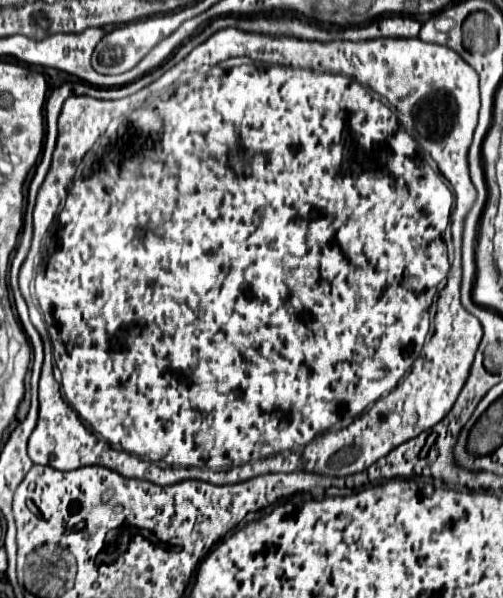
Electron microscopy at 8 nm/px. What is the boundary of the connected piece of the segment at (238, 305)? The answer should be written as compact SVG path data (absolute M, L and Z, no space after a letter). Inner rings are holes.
M222 29L222 31L214 33L208 41L204 41L202 45L192 49L188 57L184 57L180 63L176 63L172 69L168 69L158 81L150 83L148 87L140 89L138 93L134 93L130 97L118 100L68 97L64 101L64 107L62 107L60 119L58 119L58 143L56 143L56 149L54 149L52 165L50 165L50 171L48 171L40 191L38 191L38 199L36 199L36 207L34 207L34 241L32 241L32 249L30 249L30 255L26 257L24 265L20 268L18 278L19 289L21 294L24 295L24 299L26 299L30 320L41 335L44 345L44 361L38 388L38 425L36 425L36 429L30 435L30 441L28 441L28 455L30 455L30 459L34 463L38 463L38 465L48 465L48 467L54 467L54 469L60 469L60 471L72 471L72 469L80 469L84 465L102 465L102 467L118 471L120 475L124 475L128 479L146 479L146 481L152 481L156 485L172 485L172 483L178 483L178 481L184 481L184 479L200 479L200 481L214 483L214 485L228 485L228 483L240 483L240 481L246 481L246 479L252 479L252 477L258 477L258 475L264 475L264 473L292 473L292 471L304 471L304 469L312 471L312 473L320 473L320 475L346 477L346 475L354 475L354 473L360 473L360 471L368 469L380 457L388 455L394 447L402 445L404 441L420 435L422 431L426 431L426 429L434 427L438 421L442 421L446 417L446 413L452 409L452 405L454 405L462 385L466 383L466 377L470 373L470 365L474 361L474 353L476 353L478 343L482 339L482 325L460 303L460 273L462 273L462 269L460 269L460 243L462 243L462 227L464 227L464 219L466 219L466 215L468 215L468 211L470 211L470 207L474 205L474 199L476 199L476 189L474 189L474 185L470 181L470 175L468 175L468 149L470 149L470 139L472 139L472 133L474 133L474 127L476 127L476 121L478 121L478 109L480 109L478 75L450 47L422 43L418 37L414 37L414 39L374 39L374 41L358 41L358 43L352 43L352 41L348 41L348 43L346 41L314 43L314 41L298 41L294 37L252 35L252 33L244 33L240 29ZM232 57L246 57L252 63L242 63L242 65L234 65L234 67L222 69L220 63L226 61L226 59L232 59ZM450 207L452 207L452 219L450 219ZM444 231L445 233L452 233L454 261L446 257ZM446 273L448 273L448 283L446 283L444 291L438 297L438 309L430 309L430 305L437 305L436 299L440 291L436 285L440 281L447 281L447 278L444 278ZM55 367L60 372L53 372ZM370 403L372 403L372 417L360 417L368 409Z

